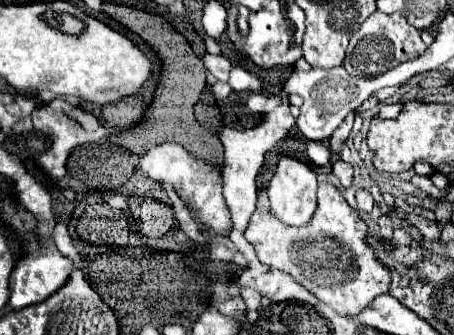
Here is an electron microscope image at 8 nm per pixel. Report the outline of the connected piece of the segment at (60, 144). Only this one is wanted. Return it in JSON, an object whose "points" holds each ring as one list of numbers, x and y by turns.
{"points":[[52,100,46,106,36,108,32,112,32,122,34,122,34,130,44,134,50,140,50,146,40,154,40,166,46,174,50,174,52,180,66,176,66,160,74,148,96,142,100,138,108,140,108,136,110,136,110,132,104,128,104,124,92,112,84,112,66,100]]}

